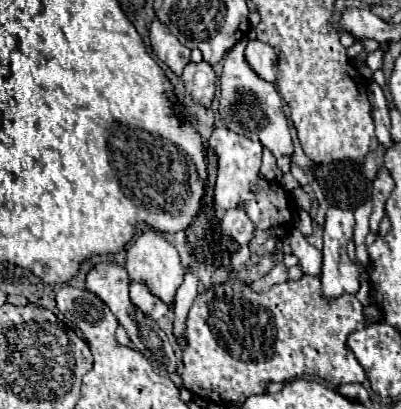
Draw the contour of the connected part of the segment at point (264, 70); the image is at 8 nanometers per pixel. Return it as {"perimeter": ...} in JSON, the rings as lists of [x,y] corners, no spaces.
{"perimeter":[[[258,39],[248,41],[244,51],[246,63],[252,67],[252,71],[262,77],[264,81],[276,81],[276,53],[274,49]]]}

